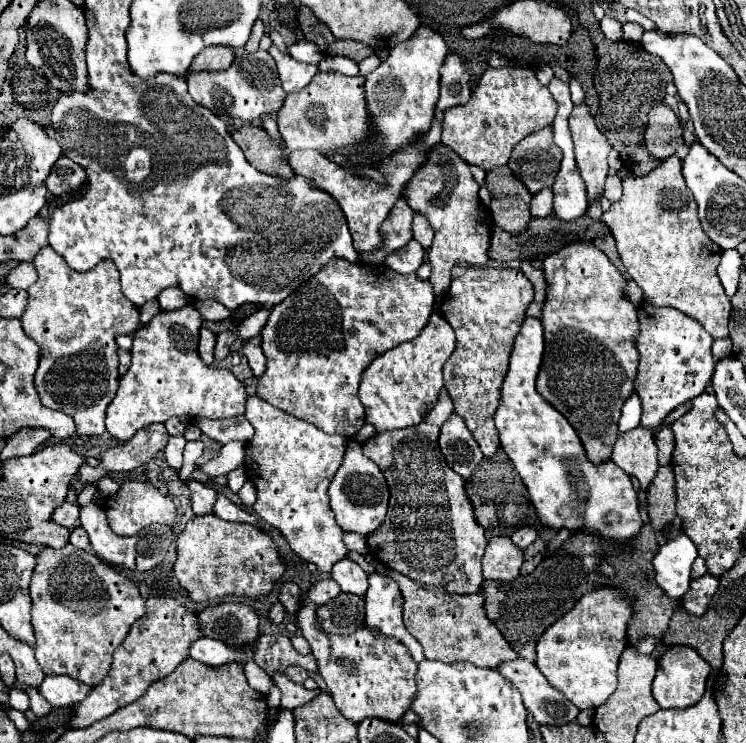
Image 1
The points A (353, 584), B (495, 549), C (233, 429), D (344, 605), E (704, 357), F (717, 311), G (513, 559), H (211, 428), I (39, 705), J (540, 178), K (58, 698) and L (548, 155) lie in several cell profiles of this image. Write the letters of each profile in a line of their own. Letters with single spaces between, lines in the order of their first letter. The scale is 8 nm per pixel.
A
B G
C H
D
E
F
I
J L
K

